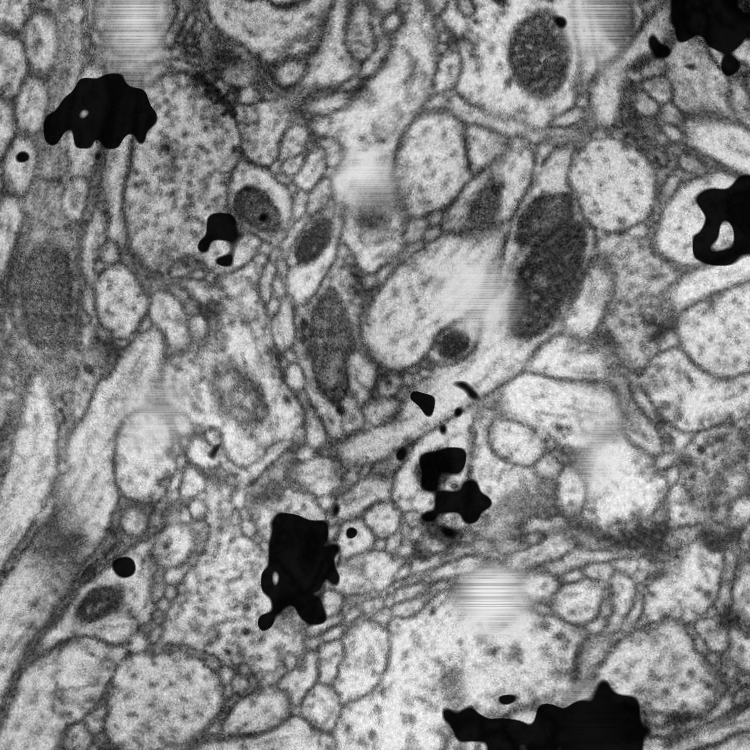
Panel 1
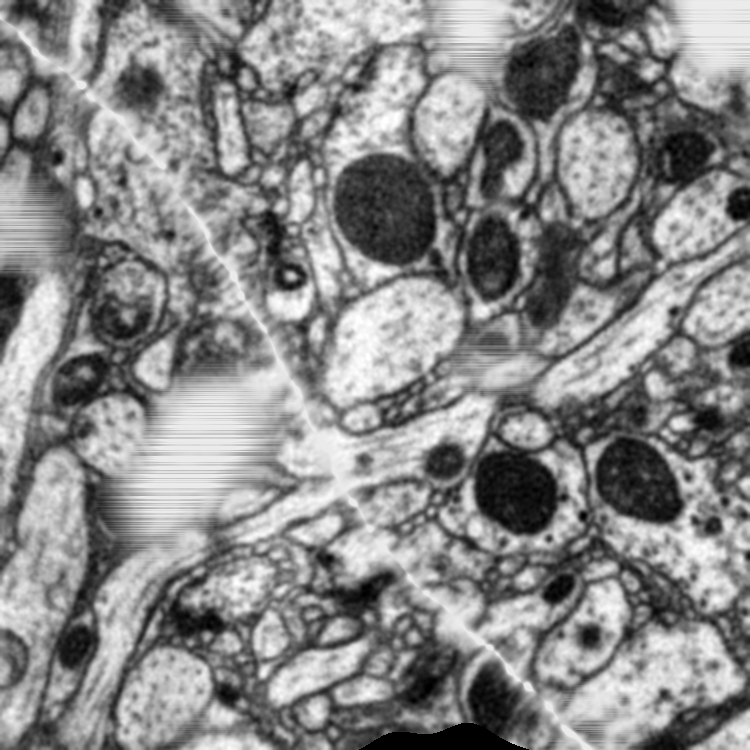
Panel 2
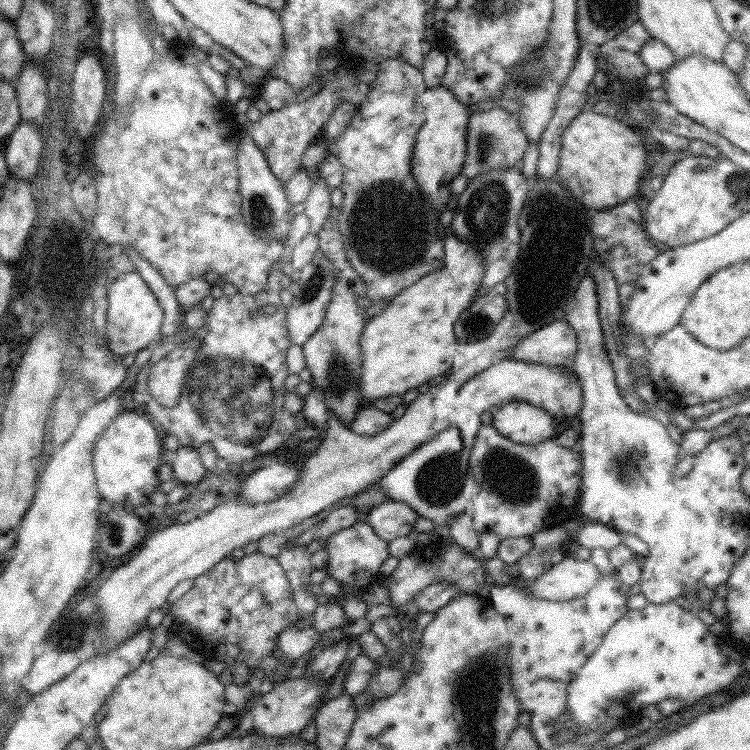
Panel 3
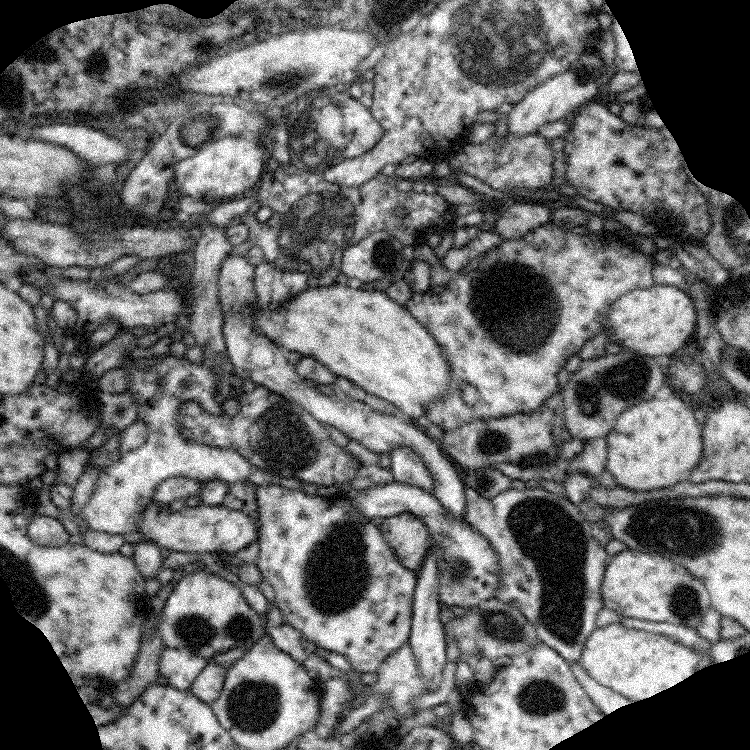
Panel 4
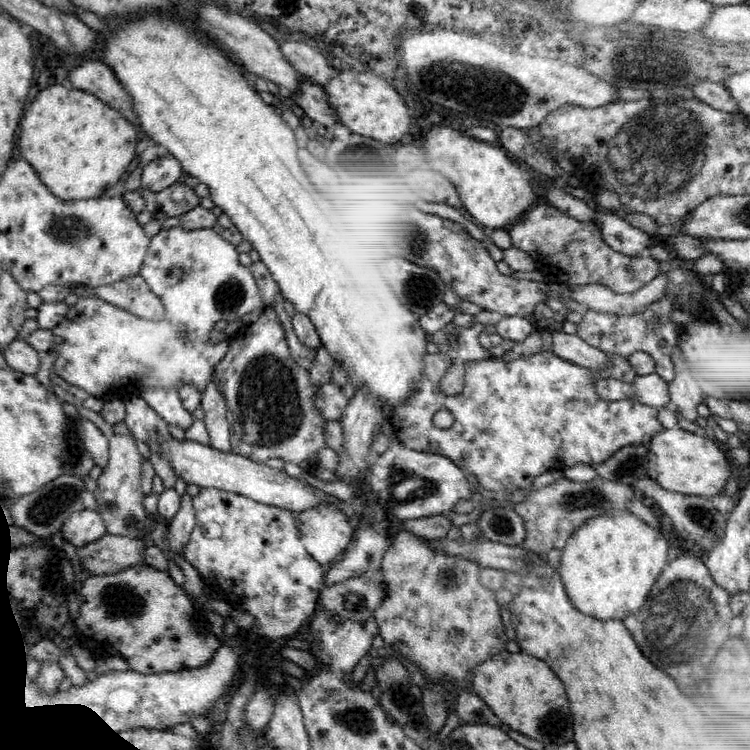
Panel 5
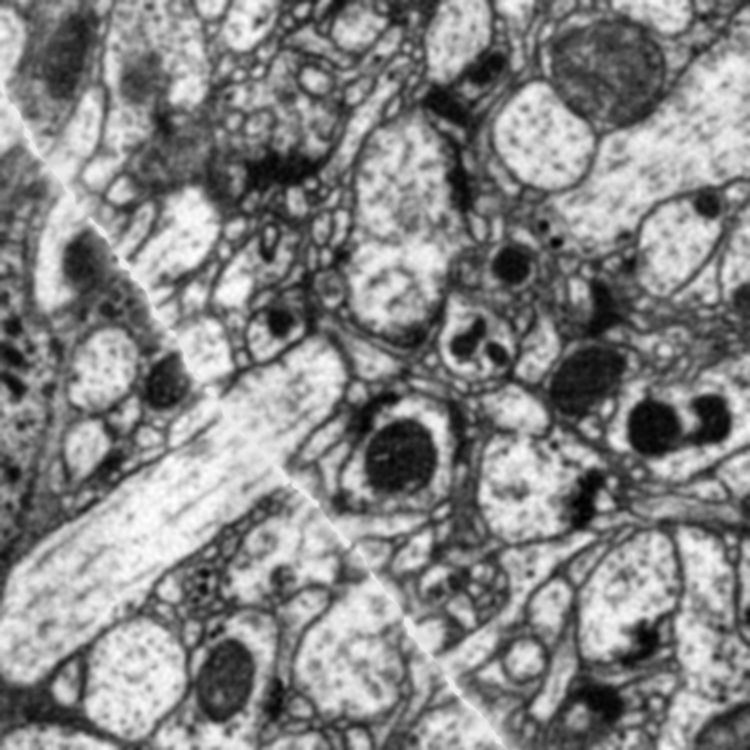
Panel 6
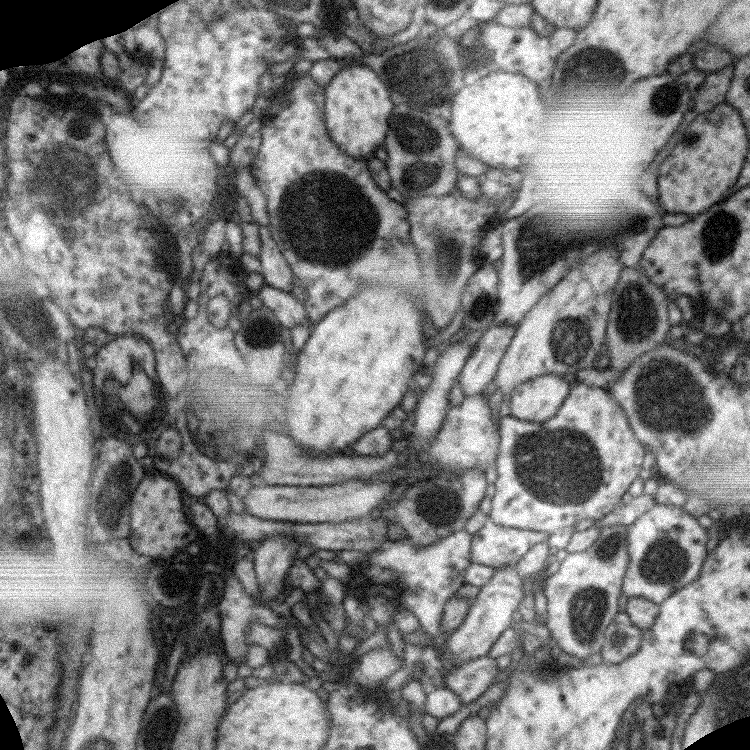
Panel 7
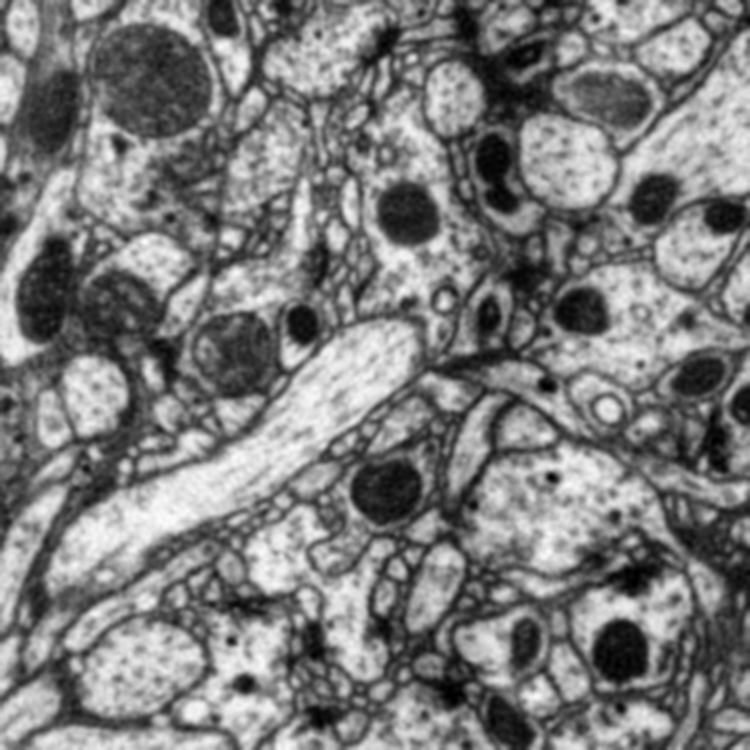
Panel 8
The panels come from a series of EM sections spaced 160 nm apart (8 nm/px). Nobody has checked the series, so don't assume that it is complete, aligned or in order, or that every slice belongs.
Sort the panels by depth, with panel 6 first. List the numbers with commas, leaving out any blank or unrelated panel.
6, 5, 8, 4, 7, 2, 3, 1

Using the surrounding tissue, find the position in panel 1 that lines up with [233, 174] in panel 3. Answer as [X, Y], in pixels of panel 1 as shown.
[222, 158]

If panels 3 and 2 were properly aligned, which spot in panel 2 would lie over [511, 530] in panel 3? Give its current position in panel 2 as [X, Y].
[514, 540]

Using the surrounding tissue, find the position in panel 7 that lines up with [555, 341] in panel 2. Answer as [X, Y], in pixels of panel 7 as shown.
[530, 281]

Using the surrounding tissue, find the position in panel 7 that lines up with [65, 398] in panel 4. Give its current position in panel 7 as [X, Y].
[339, 671]

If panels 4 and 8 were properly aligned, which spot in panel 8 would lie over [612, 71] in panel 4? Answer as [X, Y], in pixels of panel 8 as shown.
[234, 10]

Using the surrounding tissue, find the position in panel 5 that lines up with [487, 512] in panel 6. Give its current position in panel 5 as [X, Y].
[227, 500]

